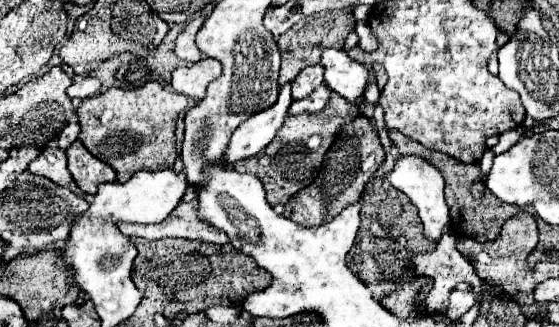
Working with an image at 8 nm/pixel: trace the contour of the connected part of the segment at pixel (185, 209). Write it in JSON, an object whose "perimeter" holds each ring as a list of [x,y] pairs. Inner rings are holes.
{"perimeter":[[[196,200],[192,202],[180,202],[168,216],[168,220],[162,220],[158,224],[122,224],[120,230],[126,236],[140,236],[148,240],[156,238],[186,238],[186,240],[200,240],[200,242],[214,242],[214,244],[226,244],[228,236],[216,228],[210,228],[206,222],[198,220],[196,216]]]}

